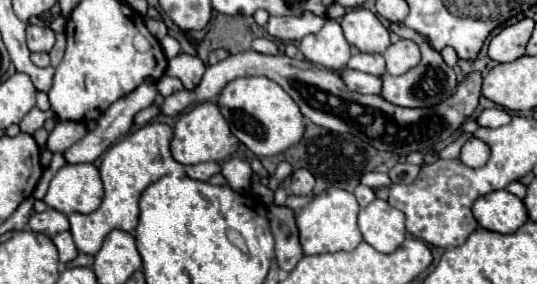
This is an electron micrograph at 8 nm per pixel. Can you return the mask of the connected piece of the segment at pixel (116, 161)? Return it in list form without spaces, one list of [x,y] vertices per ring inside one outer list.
[[[153,122],[153,124],[145,124],[143,128],[127,134],[123,140],[113,144],[102,155],[101,166],[99,166],[104,186],[101,206],[91,214],[79,214],[79,212],[69,214],[71,236],[73,236],[79,252],[97,254],[103,244],[103,238],[111,230],[125,230],[125,232],[135,230],[137,220],[139,220],[139,196],[149,184],[159,180],[161,176],[187,174],[189,178],[195,178],[195,180],[209,180],[213,174],[217,174],[221,170],[221,166],[217,162],[203,162],[203,164],[195,164],[195,166],[179,164],[171,156],[171,148],[169,148],[171,140],[173,140],[173,128],[163,122]]]

